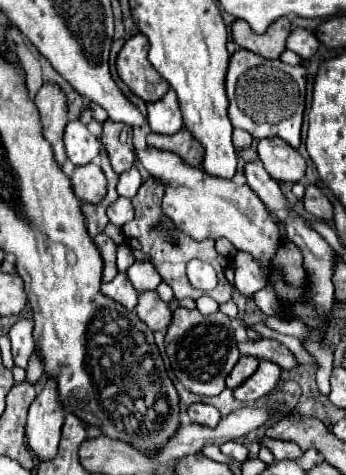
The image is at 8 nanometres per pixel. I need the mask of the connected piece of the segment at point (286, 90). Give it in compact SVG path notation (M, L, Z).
M238 49L230 57L226 73L228 117L234 127L248 131L254 139L280 137L294 149L300 147L300 127L306 97L306 69L302 65L286 65L280 59L264 59L246 49Z

